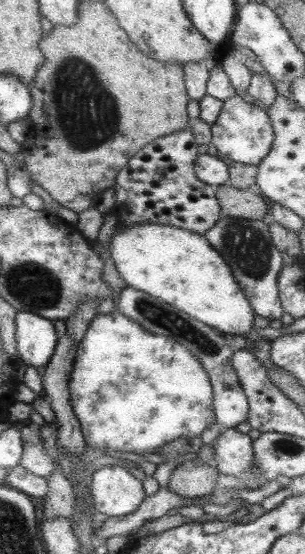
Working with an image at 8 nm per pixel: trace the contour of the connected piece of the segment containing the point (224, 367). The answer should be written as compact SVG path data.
M125 286L118 295L118 303L114 307L117 313L124 315L131 321L138 323L145 331L150 334L157 334L173 340L182 345L200 363L206 371L212 390L212 412L214 421L220 427L234 428L238 423L242 423L247 418L247 401L242 392L238 377L231 369L230 356L233 355L232 349L224 343L223 335L214 329L207 327L186 315L182 311L175 309L174 306L167 305L155 297L150 297L147 293Z

